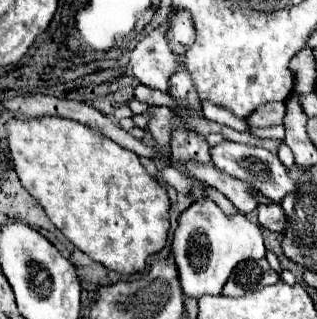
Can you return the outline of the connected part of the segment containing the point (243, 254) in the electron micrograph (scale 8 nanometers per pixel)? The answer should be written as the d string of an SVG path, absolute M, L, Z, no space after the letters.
M203 196L179 216L179 226L173 238L173 256L185 296L199 298L203 294L221 294L231 270L239 262L265 256L261 226L249 222L241 212L227 216L211 198Z

